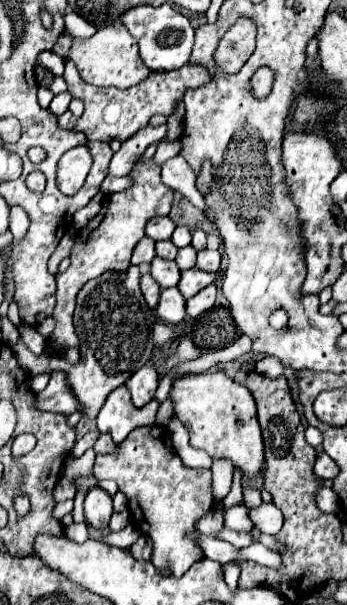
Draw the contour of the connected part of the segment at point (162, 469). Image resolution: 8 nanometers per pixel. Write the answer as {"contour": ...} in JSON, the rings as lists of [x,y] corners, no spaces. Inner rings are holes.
{"contour":[[[136,427],[114,453],[96,455],[94,477],[98,481],[116,481],[118,489],[128,497],[134,525],[154,543],[150,559],[156,569],[170,565],[172,575],[180,577],[202,559],[202,551],[194,543],[192,533],[198,533],[196,523],[214,507],[210,469],[184,467],[172,445],[154,437],[146,427]]]}

